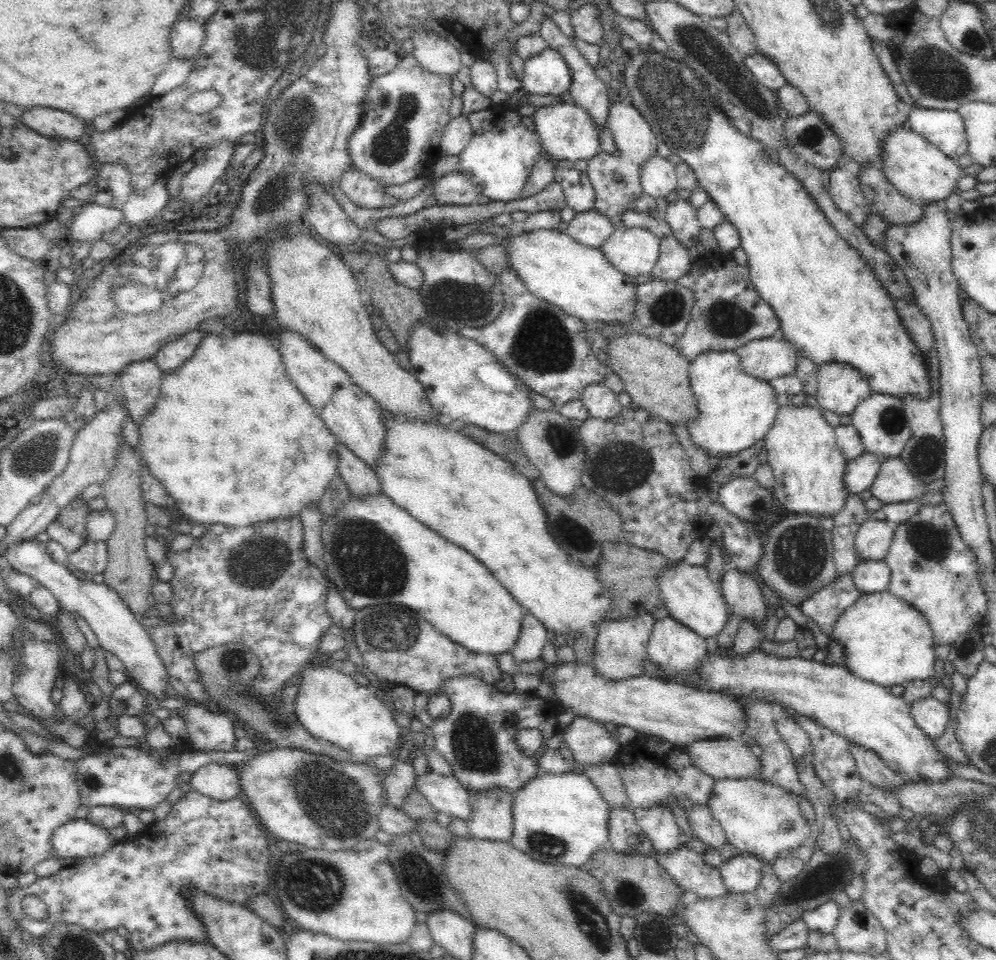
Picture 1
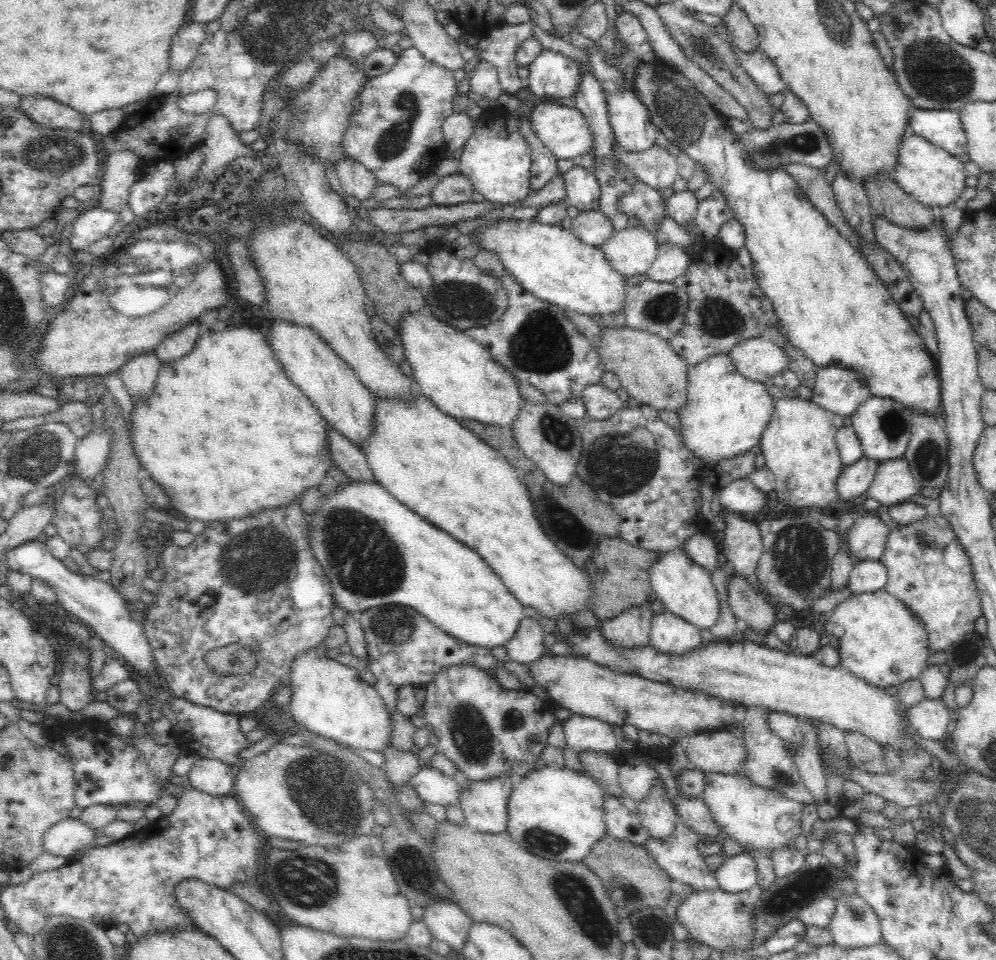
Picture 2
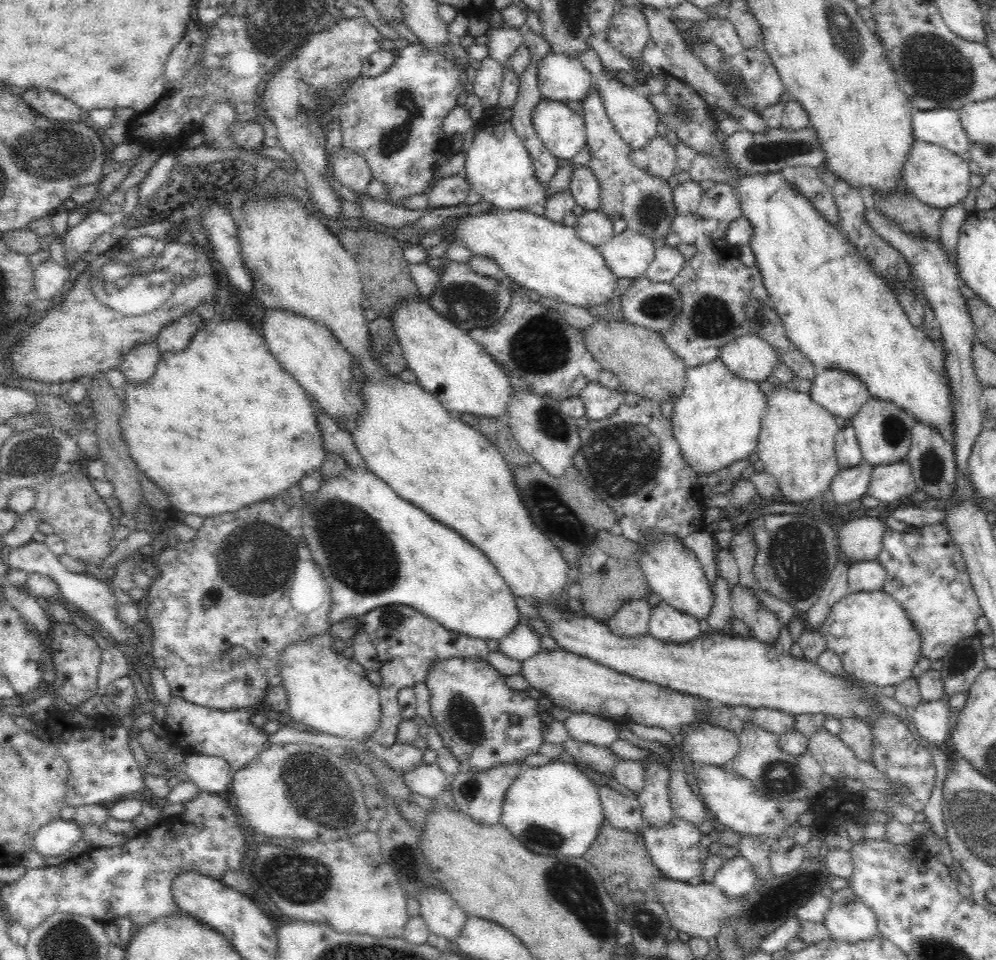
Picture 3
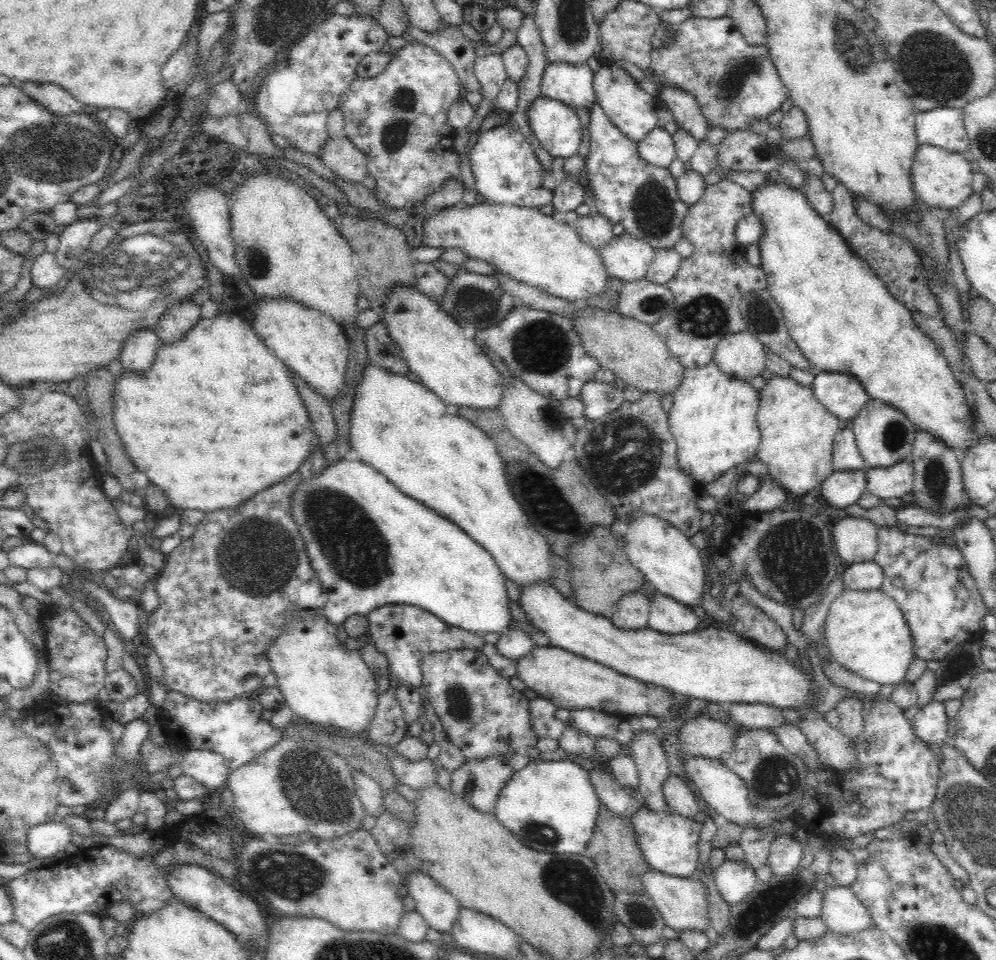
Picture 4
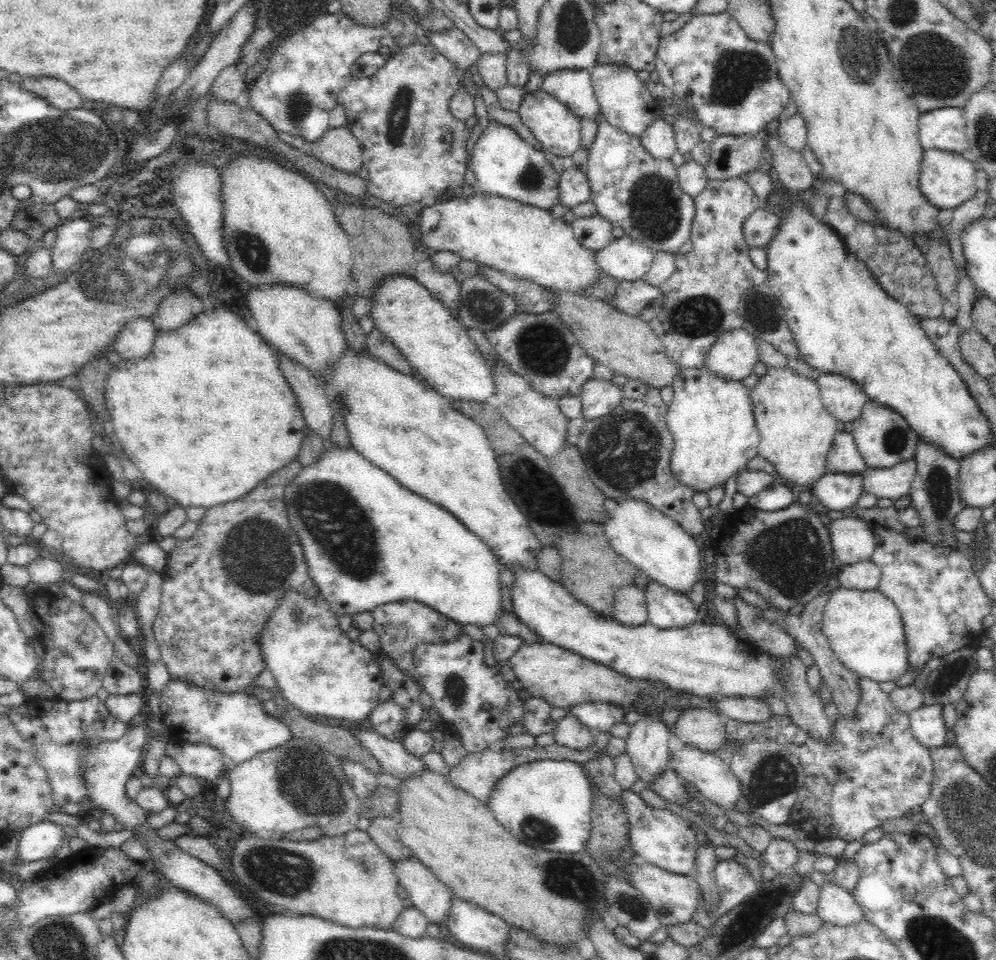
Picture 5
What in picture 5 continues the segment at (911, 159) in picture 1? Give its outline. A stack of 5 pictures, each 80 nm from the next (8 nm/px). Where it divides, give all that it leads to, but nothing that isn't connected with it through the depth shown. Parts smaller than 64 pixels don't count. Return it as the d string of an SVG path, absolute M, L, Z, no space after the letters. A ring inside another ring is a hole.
M923 148L920 172L918 172L920 193L929 204L939 208L956 208L977 192L974 177L976 172L974 163L966 160L960 153Z

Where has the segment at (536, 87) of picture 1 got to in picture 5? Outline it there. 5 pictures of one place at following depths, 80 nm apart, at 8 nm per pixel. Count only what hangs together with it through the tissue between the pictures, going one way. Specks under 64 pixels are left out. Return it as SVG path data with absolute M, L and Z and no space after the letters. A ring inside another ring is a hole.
M591 68L552 70L543 75L541 88L563 102L578 119L596 121L602 114L591 83Z

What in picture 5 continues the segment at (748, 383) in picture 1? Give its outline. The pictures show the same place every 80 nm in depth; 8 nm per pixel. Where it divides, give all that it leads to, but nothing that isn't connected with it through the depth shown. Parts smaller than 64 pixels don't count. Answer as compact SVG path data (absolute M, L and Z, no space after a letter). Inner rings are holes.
M707 366L681 369L672 384L674 400L665 418L675 442L671 469L686 486L707 491L726 482L758 456L761 439L749 391L742 381L728 380Z

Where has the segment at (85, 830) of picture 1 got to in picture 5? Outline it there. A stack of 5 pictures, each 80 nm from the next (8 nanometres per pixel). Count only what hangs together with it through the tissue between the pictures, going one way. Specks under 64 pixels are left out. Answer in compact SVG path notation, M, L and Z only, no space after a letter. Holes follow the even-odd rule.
M50 820L27 826L19 839L19 860L30 862L40 858L53 858L55 850L66 841L63 826Z

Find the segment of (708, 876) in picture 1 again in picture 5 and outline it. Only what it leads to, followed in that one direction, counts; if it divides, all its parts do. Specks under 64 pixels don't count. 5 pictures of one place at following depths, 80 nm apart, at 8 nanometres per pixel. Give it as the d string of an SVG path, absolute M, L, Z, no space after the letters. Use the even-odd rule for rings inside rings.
M629 789L623 790L623 801L629 820L629 841L638 859L672 874L689 875L700 845L695 831L698 827L671 811L648 806L638 793Z

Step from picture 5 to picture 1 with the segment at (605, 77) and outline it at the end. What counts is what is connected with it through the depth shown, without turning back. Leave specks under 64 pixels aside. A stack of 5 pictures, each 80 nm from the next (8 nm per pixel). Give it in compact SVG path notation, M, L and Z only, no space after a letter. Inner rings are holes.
M613 100L609 108L607 124L616 142L616 153L608 154L600 152L594 158L587 161L588 168L585 171L590 177L596 199L595 209L600 214L611 218L615 228L622 228L622 214L630 209L632 204L642 198L641 172L644 162L650 162L650 158L657 155L658 140L648 123L634 105L622 105L622 102Z

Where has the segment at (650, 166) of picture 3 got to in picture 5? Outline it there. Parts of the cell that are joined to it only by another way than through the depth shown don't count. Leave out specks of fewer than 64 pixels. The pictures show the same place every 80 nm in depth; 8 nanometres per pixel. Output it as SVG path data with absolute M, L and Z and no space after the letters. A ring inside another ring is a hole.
M662 115L652 123L639 140L642 147L658 160L670 160L677 152L673 126L664 122Z

